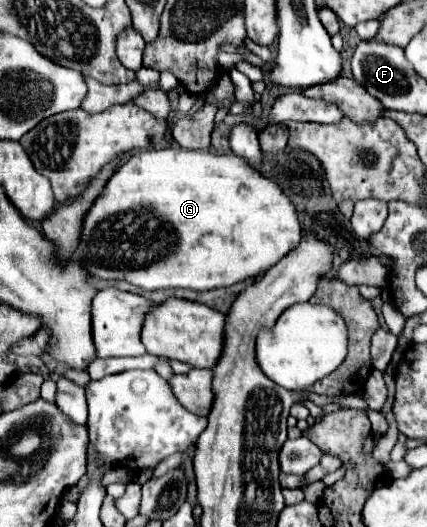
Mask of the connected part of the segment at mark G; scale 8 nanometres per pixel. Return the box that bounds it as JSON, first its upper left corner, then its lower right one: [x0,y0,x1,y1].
[77,148,301,290]

